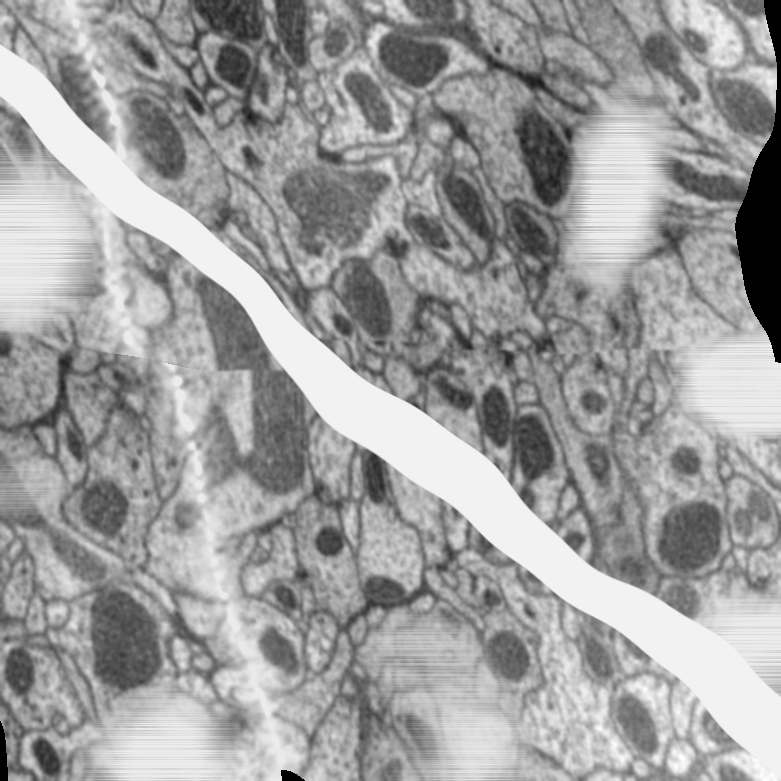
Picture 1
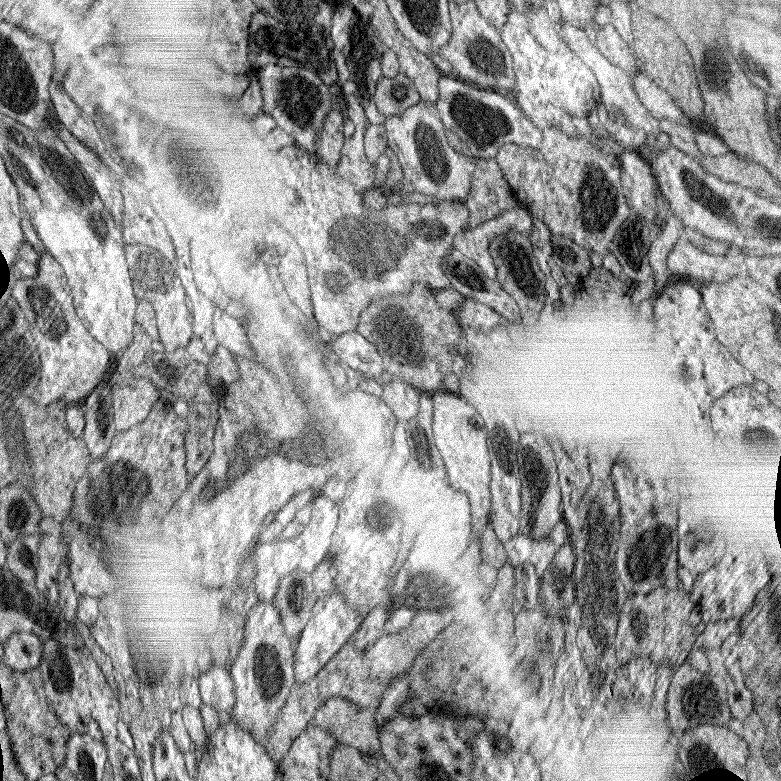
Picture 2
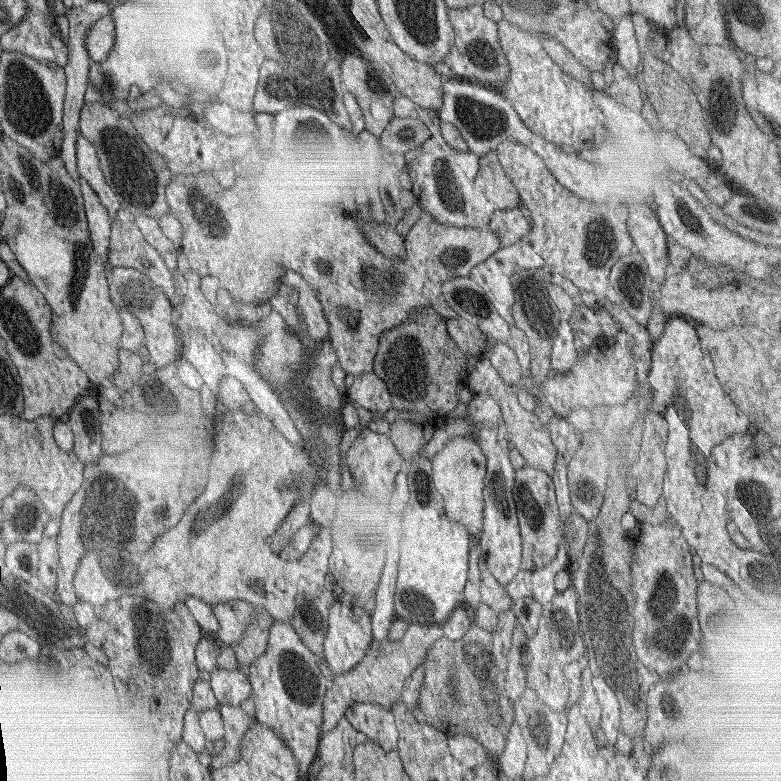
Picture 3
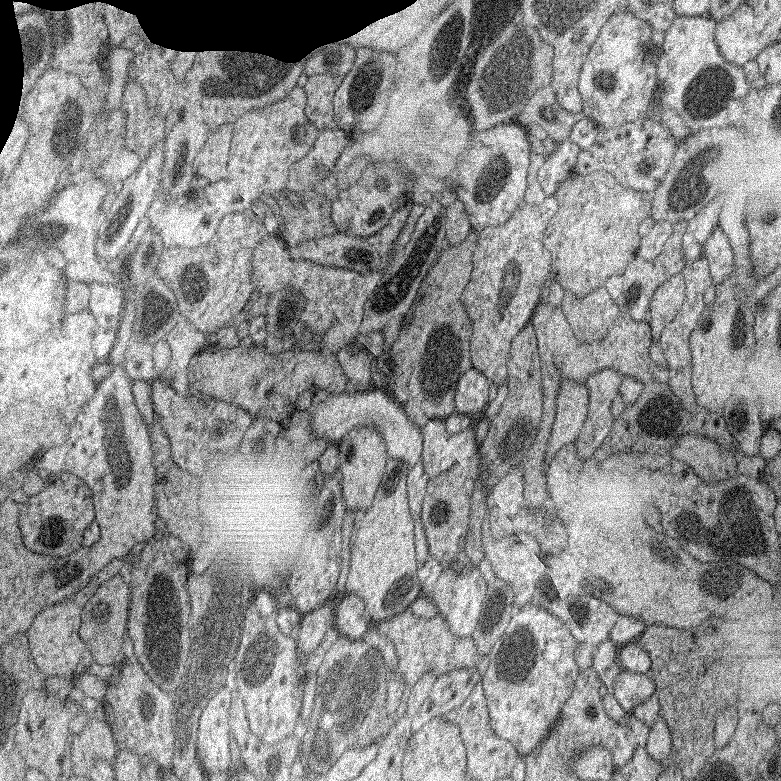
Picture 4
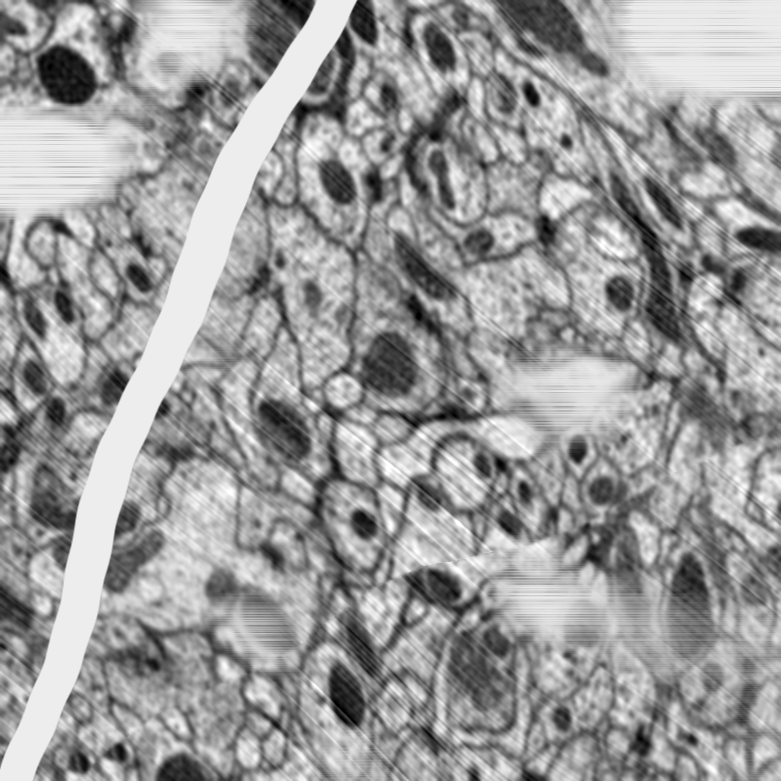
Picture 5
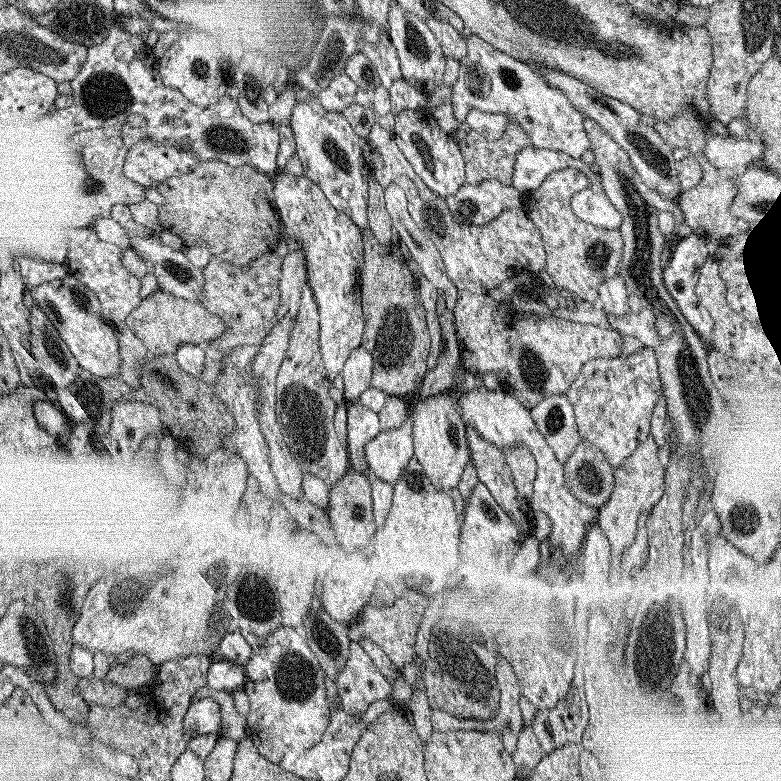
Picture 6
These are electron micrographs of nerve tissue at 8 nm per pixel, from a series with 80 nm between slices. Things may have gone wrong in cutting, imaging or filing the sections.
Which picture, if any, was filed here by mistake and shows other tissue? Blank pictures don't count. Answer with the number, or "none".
none

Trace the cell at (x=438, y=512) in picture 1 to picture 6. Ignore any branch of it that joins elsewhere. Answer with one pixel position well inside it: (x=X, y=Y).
(x=439, y=441)

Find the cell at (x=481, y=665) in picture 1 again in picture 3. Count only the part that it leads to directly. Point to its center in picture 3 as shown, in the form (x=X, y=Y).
(x=512, y=762)

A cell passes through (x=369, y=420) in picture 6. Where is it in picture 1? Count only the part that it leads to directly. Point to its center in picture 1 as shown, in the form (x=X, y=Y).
(x=330, y=448)

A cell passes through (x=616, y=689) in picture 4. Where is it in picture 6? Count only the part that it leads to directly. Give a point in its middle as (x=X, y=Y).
(x=203, y=716)

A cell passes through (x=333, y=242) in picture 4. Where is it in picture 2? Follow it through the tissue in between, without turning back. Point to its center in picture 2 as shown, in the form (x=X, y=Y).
(x=352, y=253)

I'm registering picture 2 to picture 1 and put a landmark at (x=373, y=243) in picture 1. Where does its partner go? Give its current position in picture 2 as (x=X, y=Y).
(x=410, y=288)

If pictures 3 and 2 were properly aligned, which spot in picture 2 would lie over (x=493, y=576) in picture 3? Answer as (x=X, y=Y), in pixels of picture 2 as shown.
(x=499, y=538)

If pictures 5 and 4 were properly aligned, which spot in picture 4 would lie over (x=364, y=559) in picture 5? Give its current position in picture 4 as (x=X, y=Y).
(x=436, y=544)

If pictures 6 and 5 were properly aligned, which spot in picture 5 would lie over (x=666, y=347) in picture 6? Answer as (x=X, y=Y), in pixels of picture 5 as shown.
(x=686, y=377)

